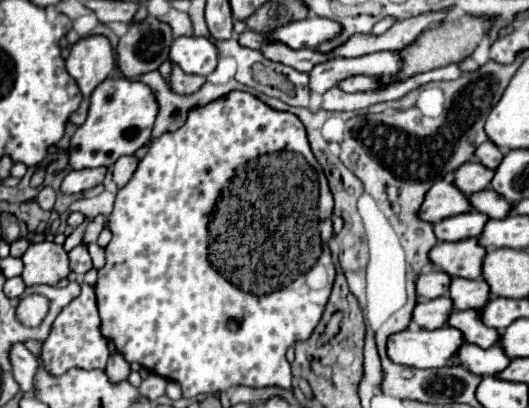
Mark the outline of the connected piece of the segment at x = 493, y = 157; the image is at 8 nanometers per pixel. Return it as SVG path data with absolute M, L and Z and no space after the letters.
M486 141L476 149L476 159L488 169L496 169L496 165L500 165L502 157L504 157L504 153L500 151L500 147L492 145L492 141Z

